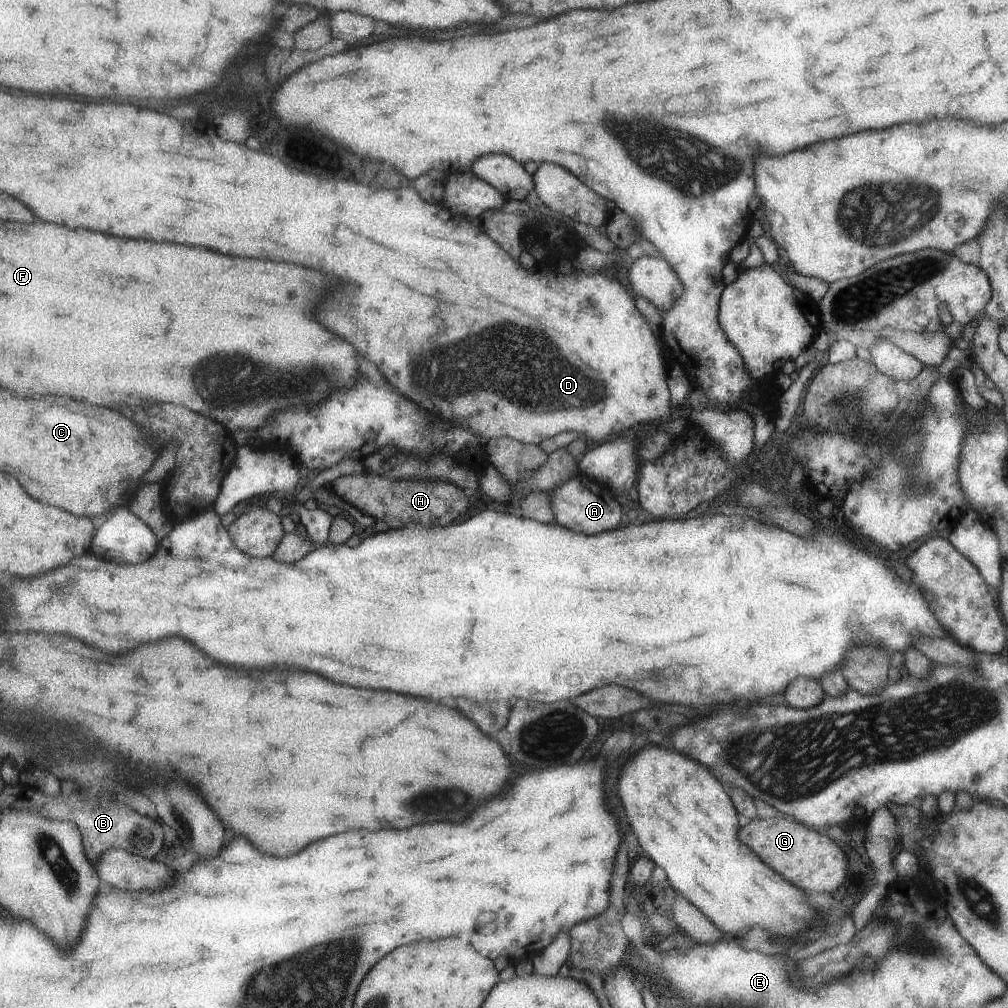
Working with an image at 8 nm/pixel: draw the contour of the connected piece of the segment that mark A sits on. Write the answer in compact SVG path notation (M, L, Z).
M579 472L576 477L567 480L561 486L554 488L550 492L552 495L552 505L556 514L556 522L569 530L578 533L596 535L613 530L621 524L623 508L617 502L617 497L608 485L594 486L593 480Z

